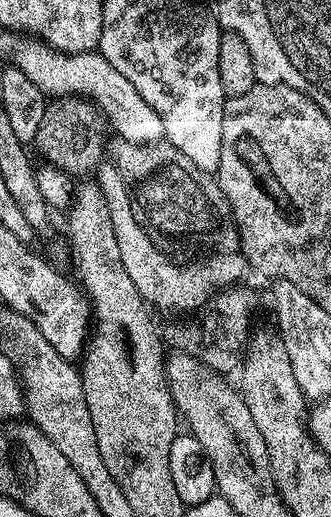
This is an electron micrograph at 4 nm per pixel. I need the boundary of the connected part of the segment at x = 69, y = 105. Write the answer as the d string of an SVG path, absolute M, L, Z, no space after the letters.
M85 95L60 96L48 103L45 118L41 118L41 126L33 144L34 147L39 147L42 159L46 163L59 167L68 174L87 174L90 173L87 172L90 168L98 169L104 163L105 153L109 148L107 136L109 137L108 125L94 100L88 99Z

